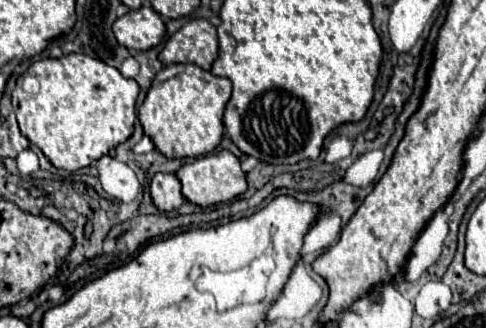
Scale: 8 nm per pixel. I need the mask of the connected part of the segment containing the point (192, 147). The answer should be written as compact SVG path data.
M167 65L163 67L151 89L139 107L139 121L145 135L149 135L155 147L171 157L199 157L213 151L223 137L223 111L231 99L231 83L225 77L217 77L197 65Z

